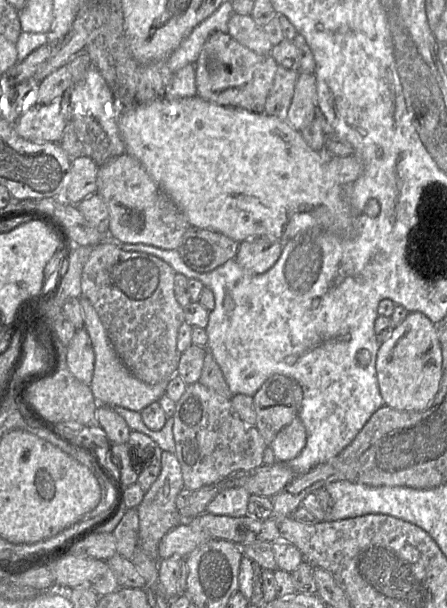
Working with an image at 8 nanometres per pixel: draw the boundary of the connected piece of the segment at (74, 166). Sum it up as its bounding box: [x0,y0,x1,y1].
[62,156,99,205]

